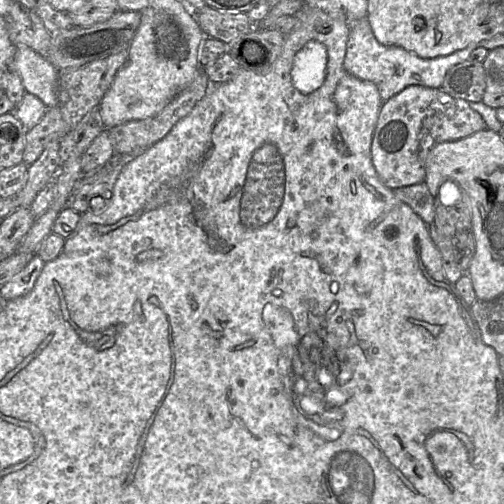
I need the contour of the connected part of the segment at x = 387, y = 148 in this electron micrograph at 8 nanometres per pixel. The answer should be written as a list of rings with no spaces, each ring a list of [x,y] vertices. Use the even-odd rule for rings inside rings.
[[[410,85],[381,105],[371,144],[371,158],[380,180],[390,189],[423,183],[426,158],[435,145],[470,136],[487,126],[482,116],[471,109],[469,102],[454,98],[440,88]]]

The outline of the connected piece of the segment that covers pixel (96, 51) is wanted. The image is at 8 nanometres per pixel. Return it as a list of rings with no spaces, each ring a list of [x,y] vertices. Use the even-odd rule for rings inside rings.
[[[117,11],[108,20],[91,26],[70,27],[52,31],[51,44],[46,53],[47,59],[57,69],[77,68],[94,60],[128,50],[141,20],[139,11]]]

